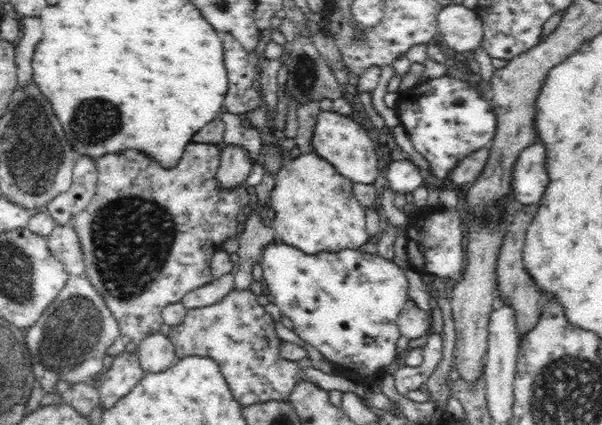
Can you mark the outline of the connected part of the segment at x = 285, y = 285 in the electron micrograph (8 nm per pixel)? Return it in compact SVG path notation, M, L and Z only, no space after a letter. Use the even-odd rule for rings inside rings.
M270 242L263 247L257 264L257 276L266 281L269 294L275 297L273 303L279 307L282 315L293 321L295 333L312 347L316 347L326 359L354 370L357 382L376 382L397 356L396 341L401 333L396 319L410 298L404 270L394 264L393 260L362 252L360 248L308 254L297 247L287 246L284 242Z

